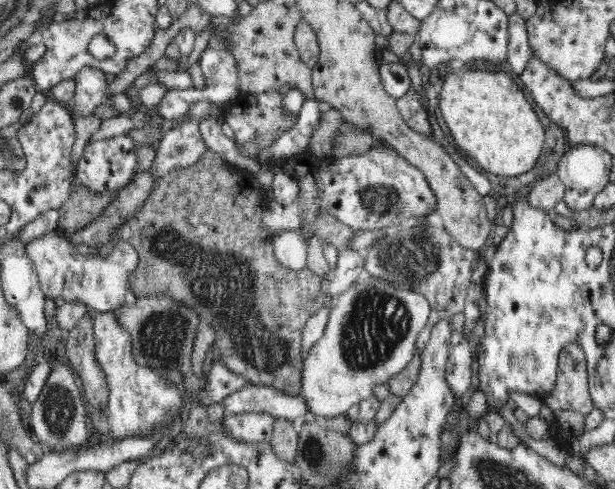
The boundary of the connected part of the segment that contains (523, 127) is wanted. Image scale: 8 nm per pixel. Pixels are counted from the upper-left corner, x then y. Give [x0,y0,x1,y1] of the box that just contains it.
[439,66,545,177]

